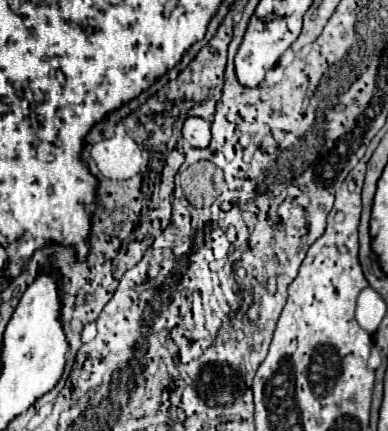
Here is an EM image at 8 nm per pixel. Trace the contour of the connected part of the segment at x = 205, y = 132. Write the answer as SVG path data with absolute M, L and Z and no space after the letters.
M188 117L184 121L182 135L192 147L204 149L210 143L210 121L202 119L202 117Z

